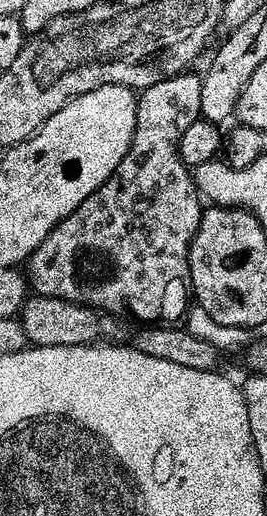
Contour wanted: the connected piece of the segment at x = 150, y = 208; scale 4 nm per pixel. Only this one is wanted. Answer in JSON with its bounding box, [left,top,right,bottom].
[28,71,204,323]

